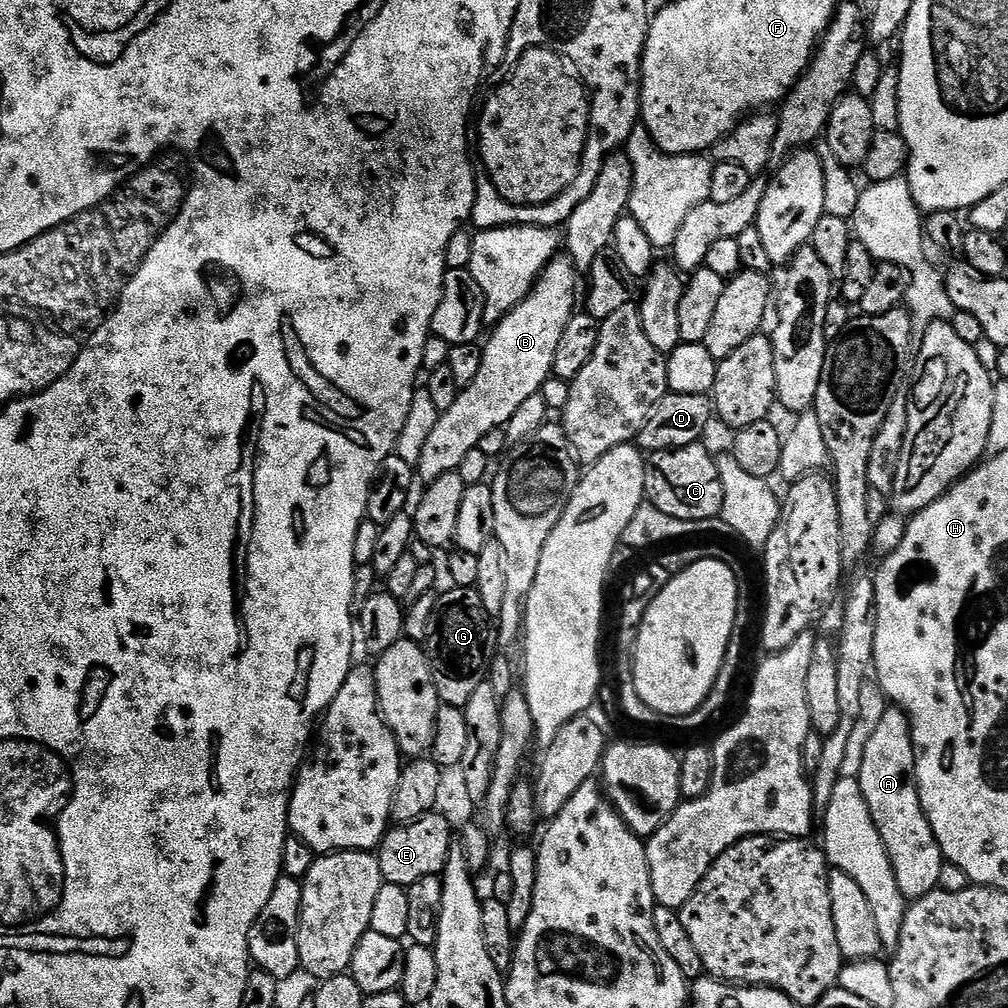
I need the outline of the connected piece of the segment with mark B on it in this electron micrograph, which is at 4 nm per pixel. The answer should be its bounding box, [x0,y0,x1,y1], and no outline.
[419,255,578,482]

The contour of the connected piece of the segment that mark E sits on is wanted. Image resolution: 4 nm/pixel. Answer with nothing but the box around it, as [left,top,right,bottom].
[375,811,454,888]

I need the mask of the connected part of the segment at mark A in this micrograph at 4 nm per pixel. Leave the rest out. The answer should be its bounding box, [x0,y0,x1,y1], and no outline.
[858,706,946,900]

